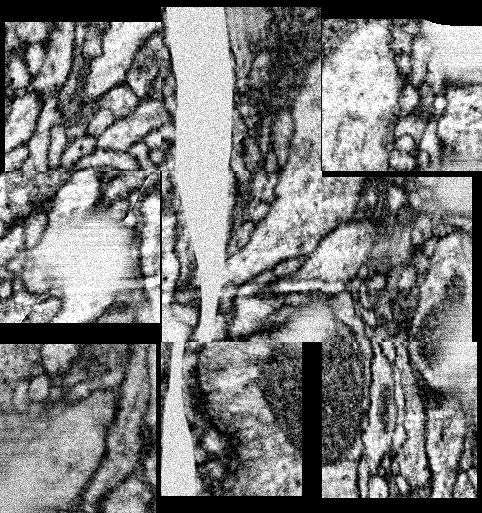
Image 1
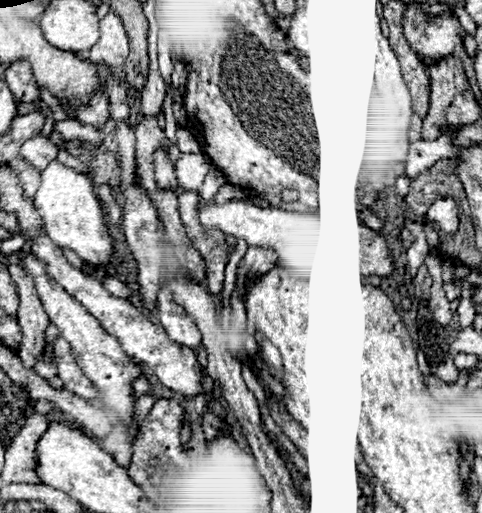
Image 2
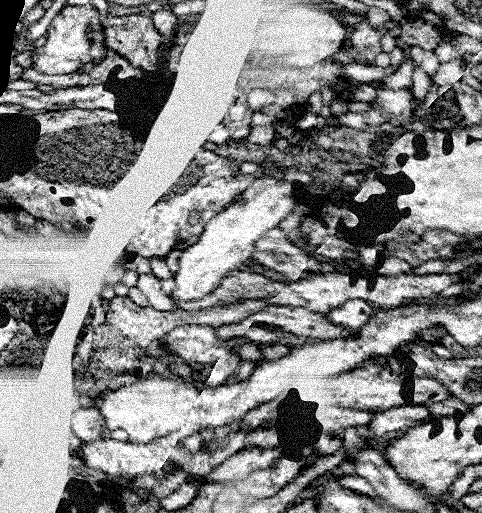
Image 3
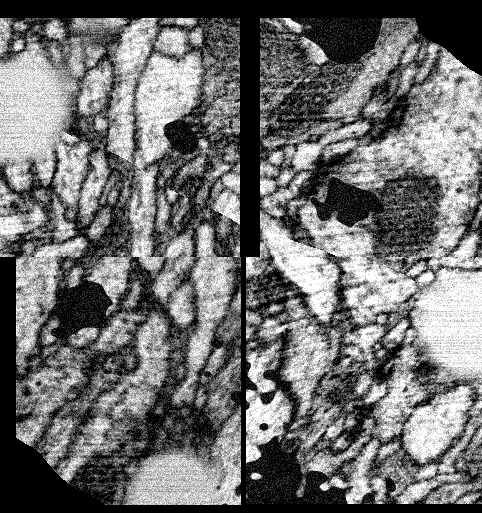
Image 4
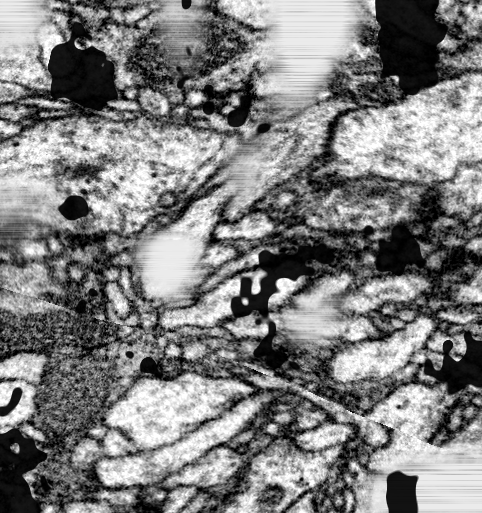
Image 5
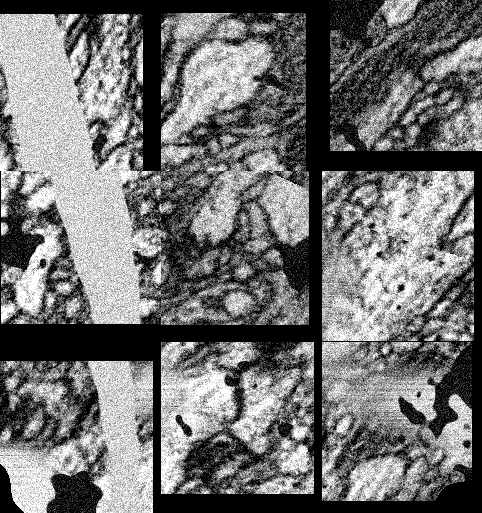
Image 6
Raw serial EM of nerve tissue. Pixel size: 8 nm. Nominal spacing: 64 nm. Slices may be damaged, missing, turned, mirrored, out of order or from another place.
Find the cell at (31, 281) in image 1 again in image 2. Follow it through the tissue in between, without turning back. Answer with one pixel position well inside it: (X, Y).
(99, 356)

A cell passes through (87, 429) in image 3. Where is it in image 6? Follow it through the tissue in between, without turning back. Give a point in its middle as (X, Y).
(231, 29)

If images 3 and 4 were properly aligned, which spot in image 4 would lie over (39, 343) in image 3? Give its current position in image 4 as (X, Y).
(283, 77)

